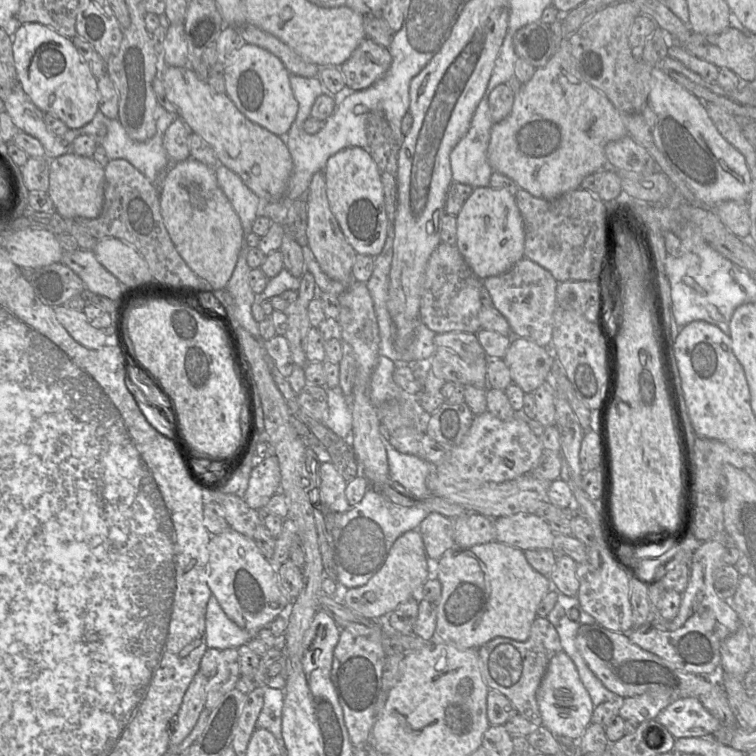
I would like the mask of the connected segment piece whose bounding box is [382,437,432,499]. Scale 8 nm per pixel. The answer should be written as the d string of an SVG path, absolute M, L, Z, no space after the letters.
M385 437L382 442L387 452L390 478L418 499L432 495L426 486L426 479L432 471L432 466L417 456L400 453Z

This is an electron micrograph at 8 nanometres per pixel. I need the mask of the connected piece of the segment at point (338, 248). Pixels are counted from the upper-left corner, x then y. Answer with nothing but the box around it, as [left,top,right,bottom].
[306,172,357,281]

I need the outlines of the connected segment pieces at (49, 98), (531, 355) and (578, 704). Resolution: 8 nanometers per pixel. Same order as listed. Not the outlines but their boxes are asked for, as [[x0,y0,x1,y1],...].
[[11,23,98,129],[503,337,555,393],[536,651,593,740]]

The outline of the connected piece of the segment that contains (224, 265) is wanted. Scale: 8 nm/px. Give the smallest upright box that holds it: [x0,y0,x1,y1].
[159,158,243,290]

